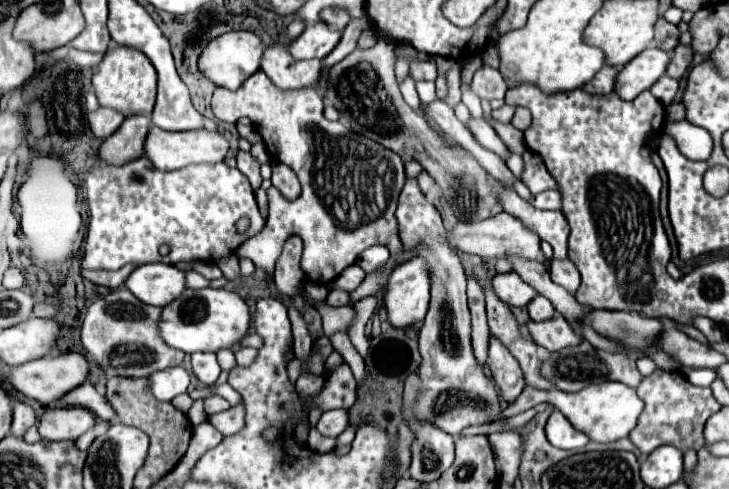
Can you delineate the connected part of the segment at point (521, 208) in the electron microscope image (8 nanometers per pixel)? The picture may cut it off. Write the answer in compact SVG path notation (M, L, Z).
M495 183L495 189L503 201L503 209L517 217L527 229L535 231L543 241L551 243L557 257L567 257L567 237L569 237L569 225L561 211L543 211L533 207L531 203L523 201L513 189L503 189L499 183Z

